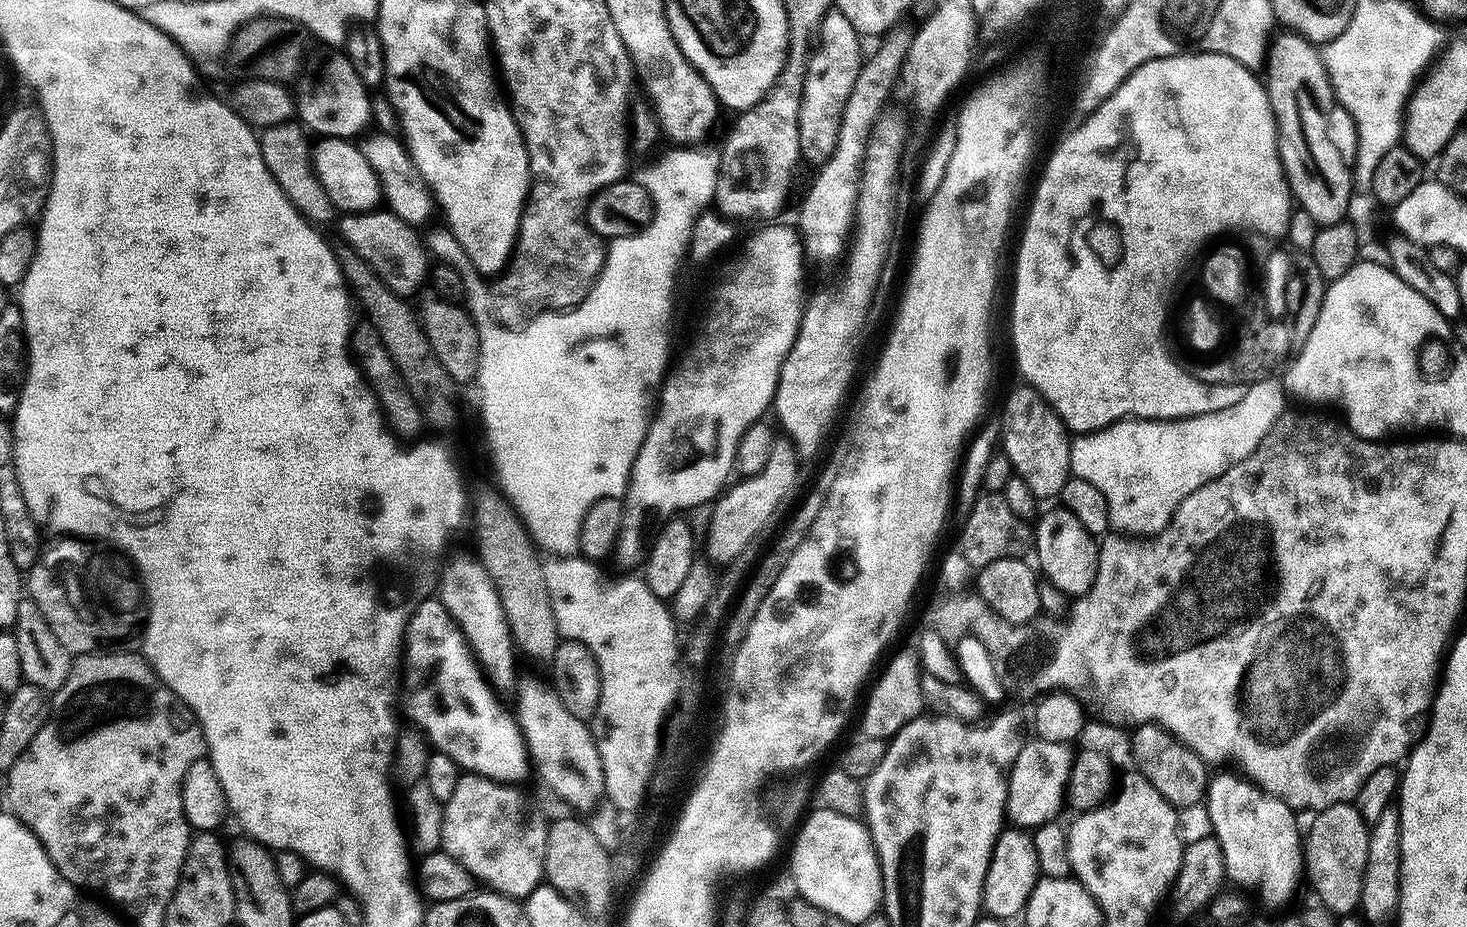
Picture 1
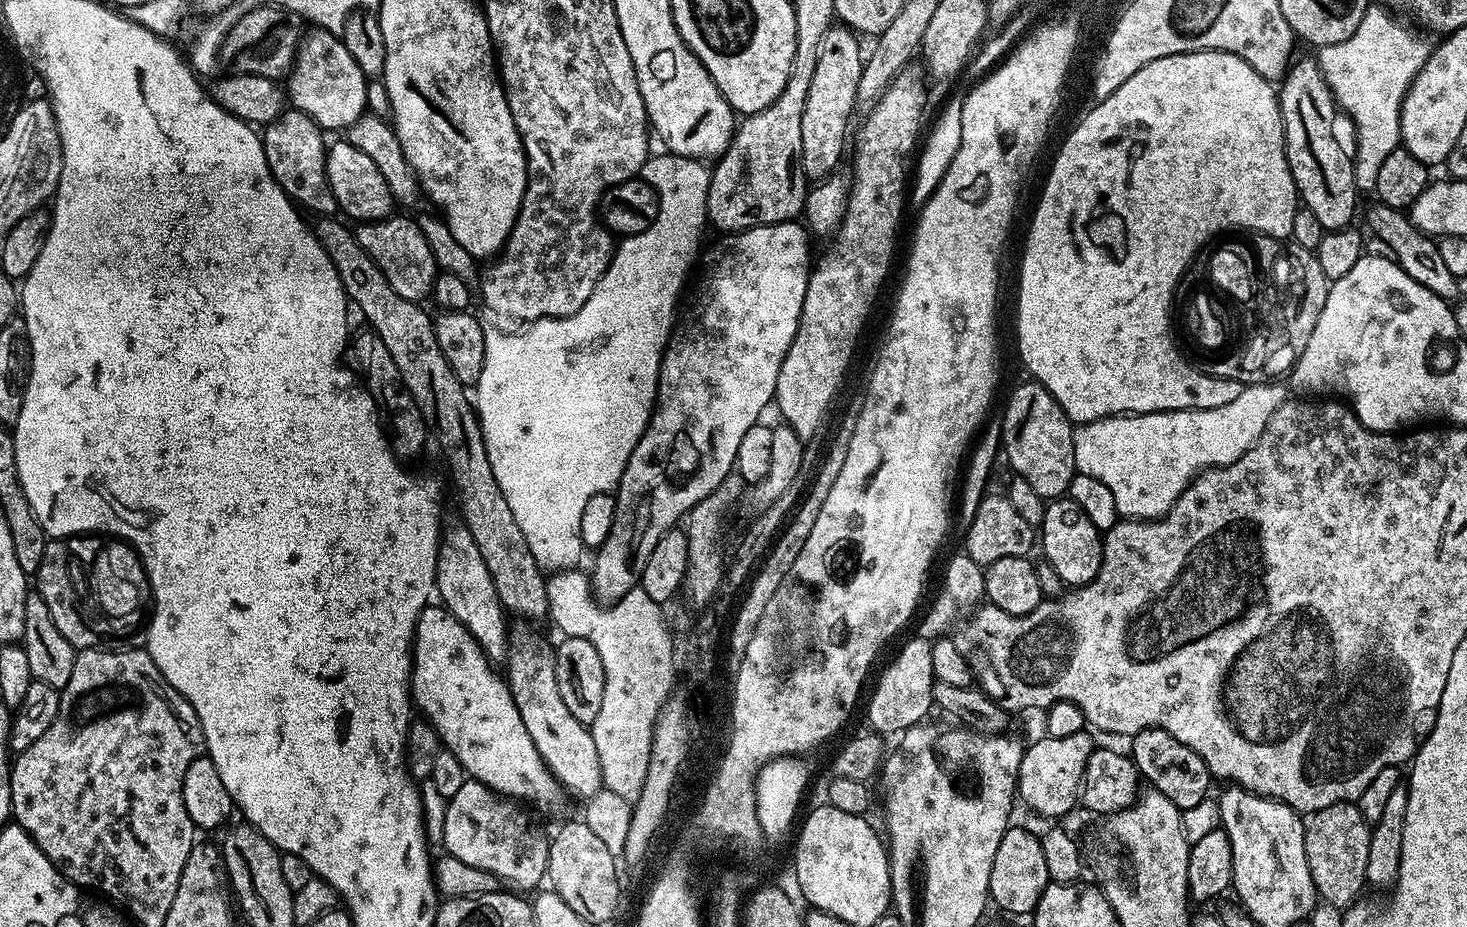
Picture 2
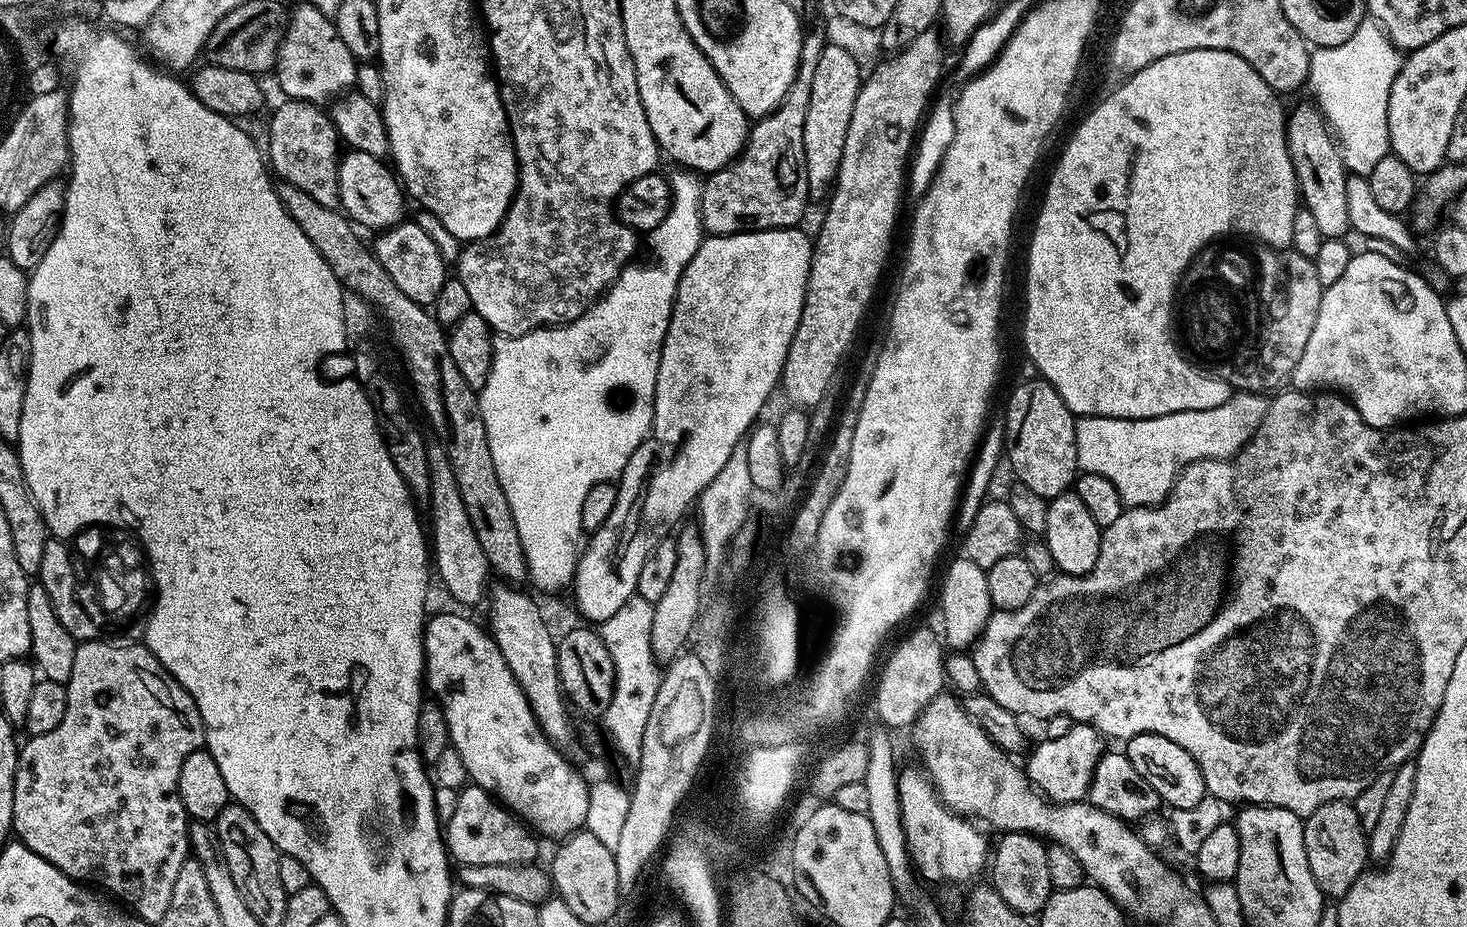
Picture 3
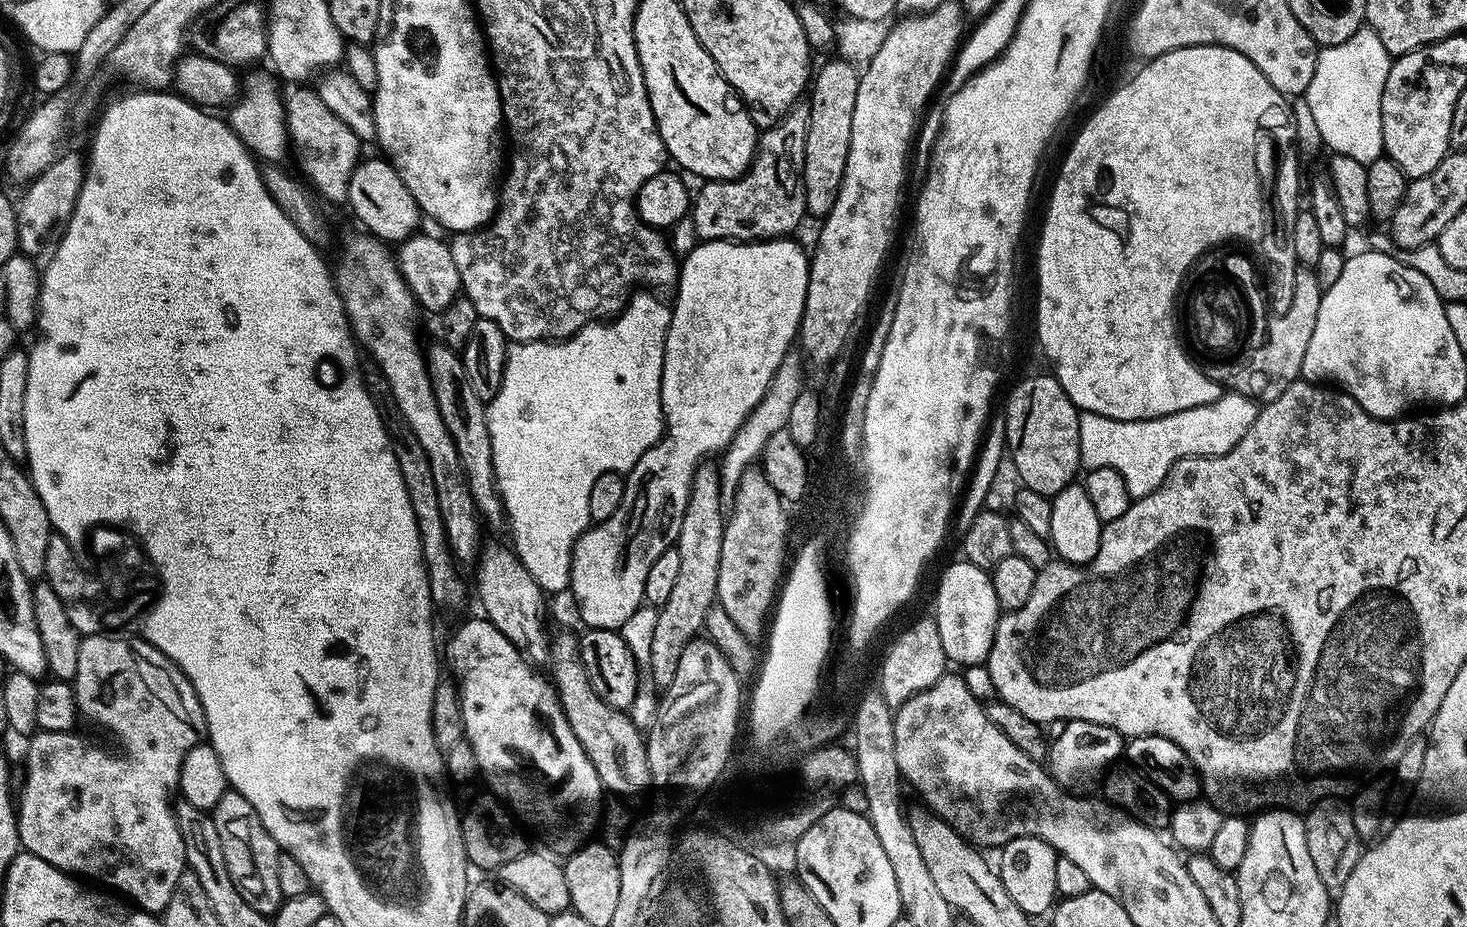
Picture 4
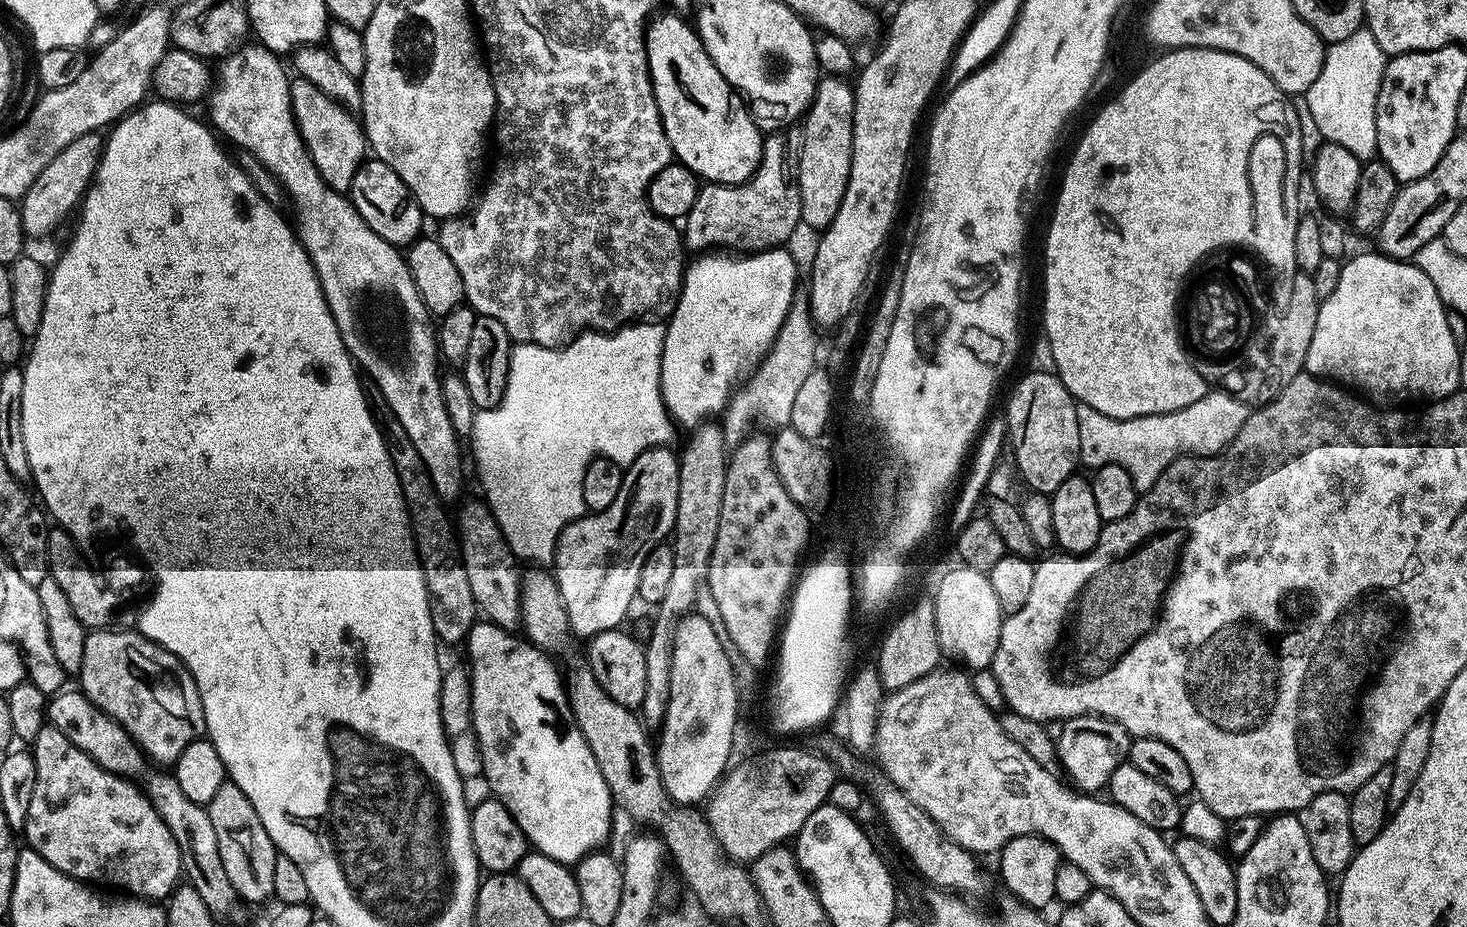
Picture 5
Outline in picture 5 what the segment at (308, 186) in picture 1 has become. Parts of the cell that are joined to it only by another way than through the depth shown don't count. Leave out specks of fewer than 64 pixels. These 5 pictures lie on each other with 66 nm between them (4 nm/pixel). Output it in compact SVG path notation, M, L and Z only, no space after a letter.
M296 76L289 83L288 93L292 99L292 113L300 136L304 140L304 145L308 147L308 153L318 174L322 174L326 186L330 186L336 192L351 193L354 174L364 163L370 148L368 138L364 135L363 123L334 98L322 94L322 90L314 86L314 82L301 76Z

